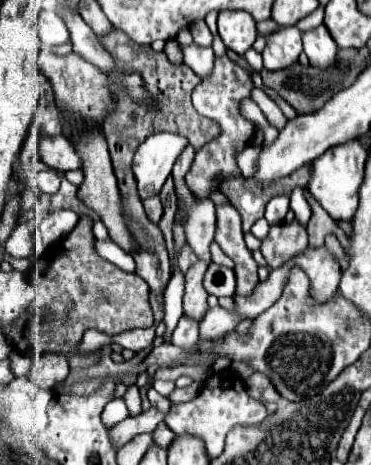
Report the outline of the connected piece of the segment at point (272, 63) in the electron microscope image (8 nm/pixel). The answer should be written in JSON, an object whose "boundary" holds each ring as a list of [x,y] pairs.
{"boundary":[[[280,28],[278,32],[268,36],[268,44],[262,52],[266,70],[284,70],[298,62],[302,54],[302,32],[292,28]]]}

